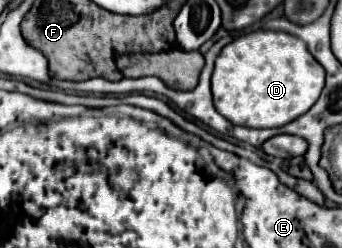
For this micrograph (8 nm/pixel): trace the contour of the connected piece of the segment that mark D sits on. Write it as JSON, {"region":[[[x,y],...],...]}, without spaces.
{"region":[[[259,30],[235,38],[231,44],[227,44],[221,50],[219,58],[215,60],[215,70],[211,76],[211,92],[213,92],[215,108],[229,122],[237,126],[249,126],[249,128],[279,128],[305,114],[317,102],[323,90],[323,82],[325,82],[325,70],[309,54],[303,40],[287,32]]]}

